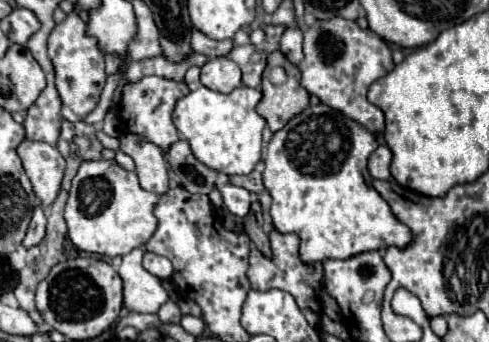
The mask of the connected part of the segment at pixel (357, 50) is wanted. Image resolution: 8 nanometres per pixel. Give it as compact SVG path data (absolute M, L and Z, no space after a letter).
M335 16L331 20L317 20L305 30L303 40L305 58L299 64L301 84L327 106L341 110L373 134L385 130L385 114L367 100L369 86L395 68L391 48L371 30L361 30L357 22Z

